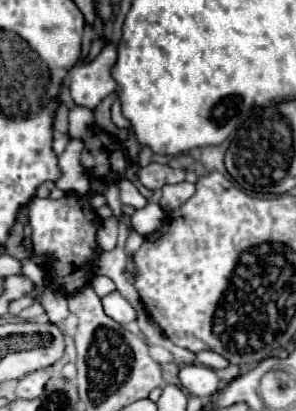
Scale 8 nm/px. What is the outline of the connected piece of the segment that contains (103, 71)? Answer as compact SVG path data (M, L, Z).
M106 43L96 59L92 59L88 65L76 65L70 71L70 95L74 105L94 111L106 95L116 91L116 81L110 73L116 59L116 47Z

